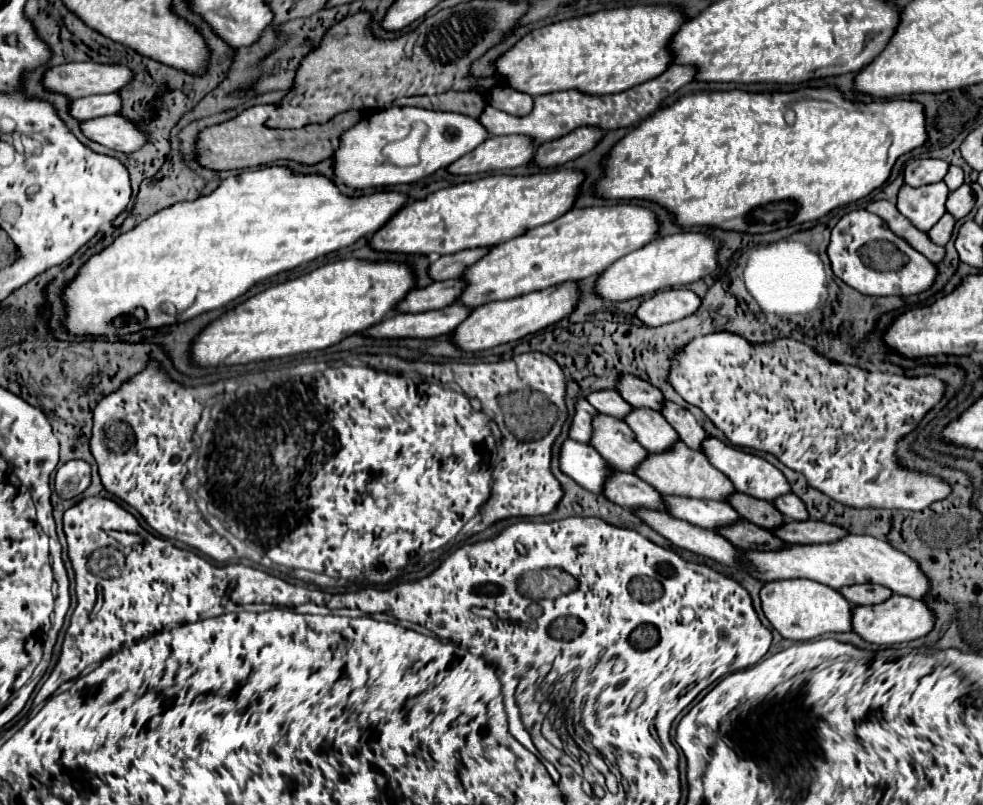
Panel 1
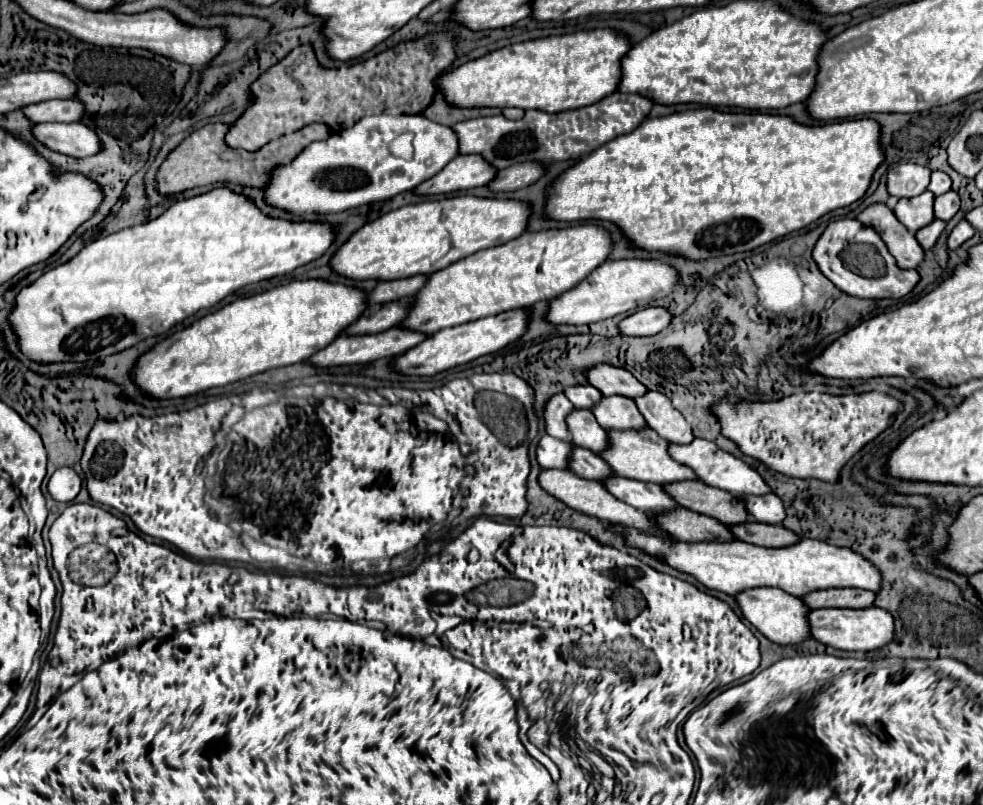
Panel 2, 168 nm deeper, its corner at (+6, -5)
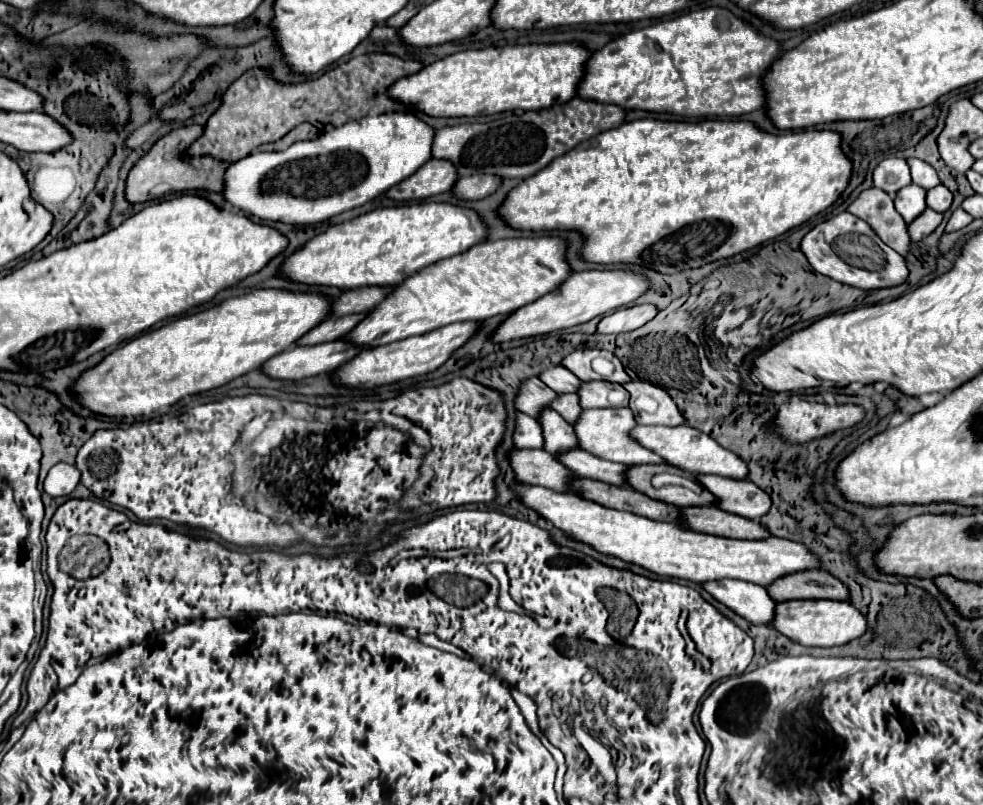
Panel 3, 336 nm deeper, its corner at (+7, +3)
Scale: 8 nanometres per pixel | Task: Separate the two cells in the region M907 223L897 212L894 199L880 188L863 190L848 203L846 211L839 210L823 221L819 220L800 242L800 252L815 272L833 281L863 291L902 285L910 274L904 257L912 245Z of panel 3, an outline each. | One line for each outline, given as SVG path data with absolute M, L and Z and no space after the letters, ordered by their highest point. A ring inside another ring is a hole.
M880 188L863 190L848 203L846 211L867 222L882 242L899 255L905 257L910 252L912 243L907 233L908 224L895 209L894 199Z
M839 210L835 216L819 220L813 229L803 236L800 252L805 254L808 265L815 272L866 293L874 289L902 285L910 274L904 256L882 242L867 222L856 218L849 211Z

